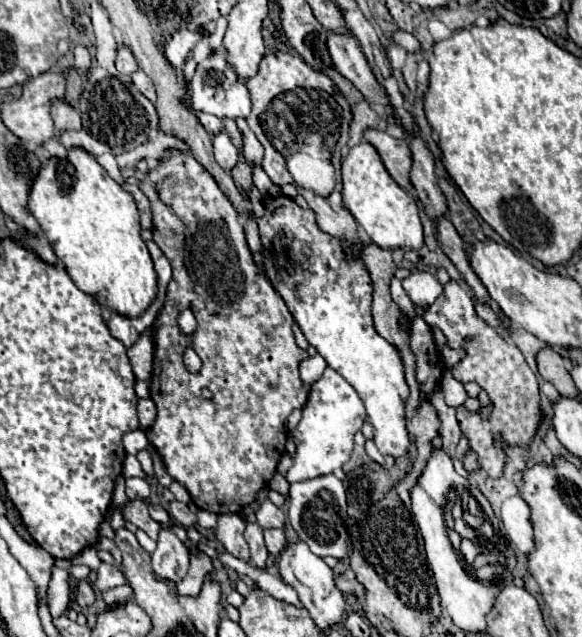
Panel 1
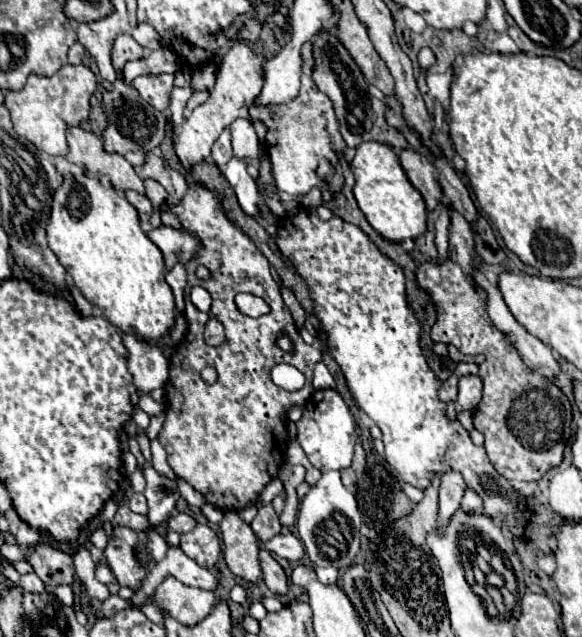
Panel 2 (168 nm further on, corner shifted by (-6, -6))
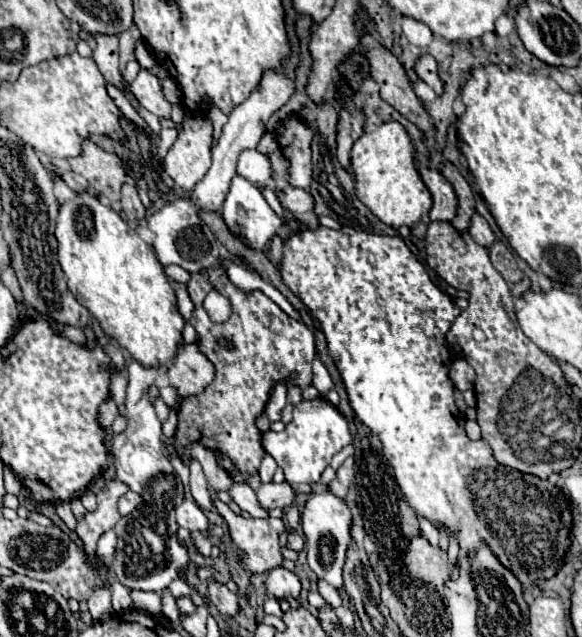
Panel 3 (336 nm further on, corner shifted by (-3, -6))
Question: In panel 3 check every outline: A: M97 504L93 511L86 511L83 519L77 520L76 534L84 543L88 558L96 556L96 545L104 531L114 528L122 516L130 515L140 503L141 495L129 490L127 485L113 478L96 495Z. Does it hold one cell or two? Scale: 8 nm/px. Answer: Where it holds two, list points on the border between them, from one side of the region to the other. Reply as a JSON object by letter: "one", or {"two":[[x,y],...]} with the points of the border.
{"A":{"two":[[130,490],[127,490],[116,501],[116,509],[122,515]]}}

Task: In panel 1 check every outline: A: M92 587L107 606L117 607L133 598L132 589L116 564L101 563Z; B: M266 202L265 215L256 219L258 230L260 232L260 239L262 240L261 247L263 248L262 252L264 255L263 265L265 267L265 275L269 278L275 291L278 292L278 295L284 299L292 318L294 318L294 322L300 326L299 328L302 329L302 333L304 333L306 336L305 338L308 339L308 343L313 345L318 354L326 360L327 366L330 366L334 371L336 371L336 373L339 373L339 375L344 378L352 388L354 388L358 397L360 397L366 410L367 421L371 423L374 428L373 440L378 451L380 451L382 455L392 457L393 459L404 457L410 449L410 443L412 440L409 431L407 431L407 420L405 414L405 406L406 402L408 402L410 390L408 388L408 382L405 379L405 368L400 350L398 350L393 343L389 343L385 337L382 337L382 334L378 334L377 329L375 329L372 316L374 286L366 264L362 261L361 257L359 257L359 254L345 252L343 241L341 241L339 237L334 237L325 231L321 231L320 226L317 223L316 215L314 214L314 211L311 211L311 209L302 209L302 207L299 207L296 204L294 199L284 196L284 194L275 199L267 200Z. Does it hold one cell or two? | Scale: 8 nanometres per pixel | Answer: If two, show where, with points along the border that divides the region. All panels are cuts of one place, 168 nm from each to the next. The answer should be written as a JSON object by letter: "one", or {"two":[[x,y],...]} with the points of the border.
{"A":{"two":[[126,584],[103,590],[99,594]]},"B":"one"}

